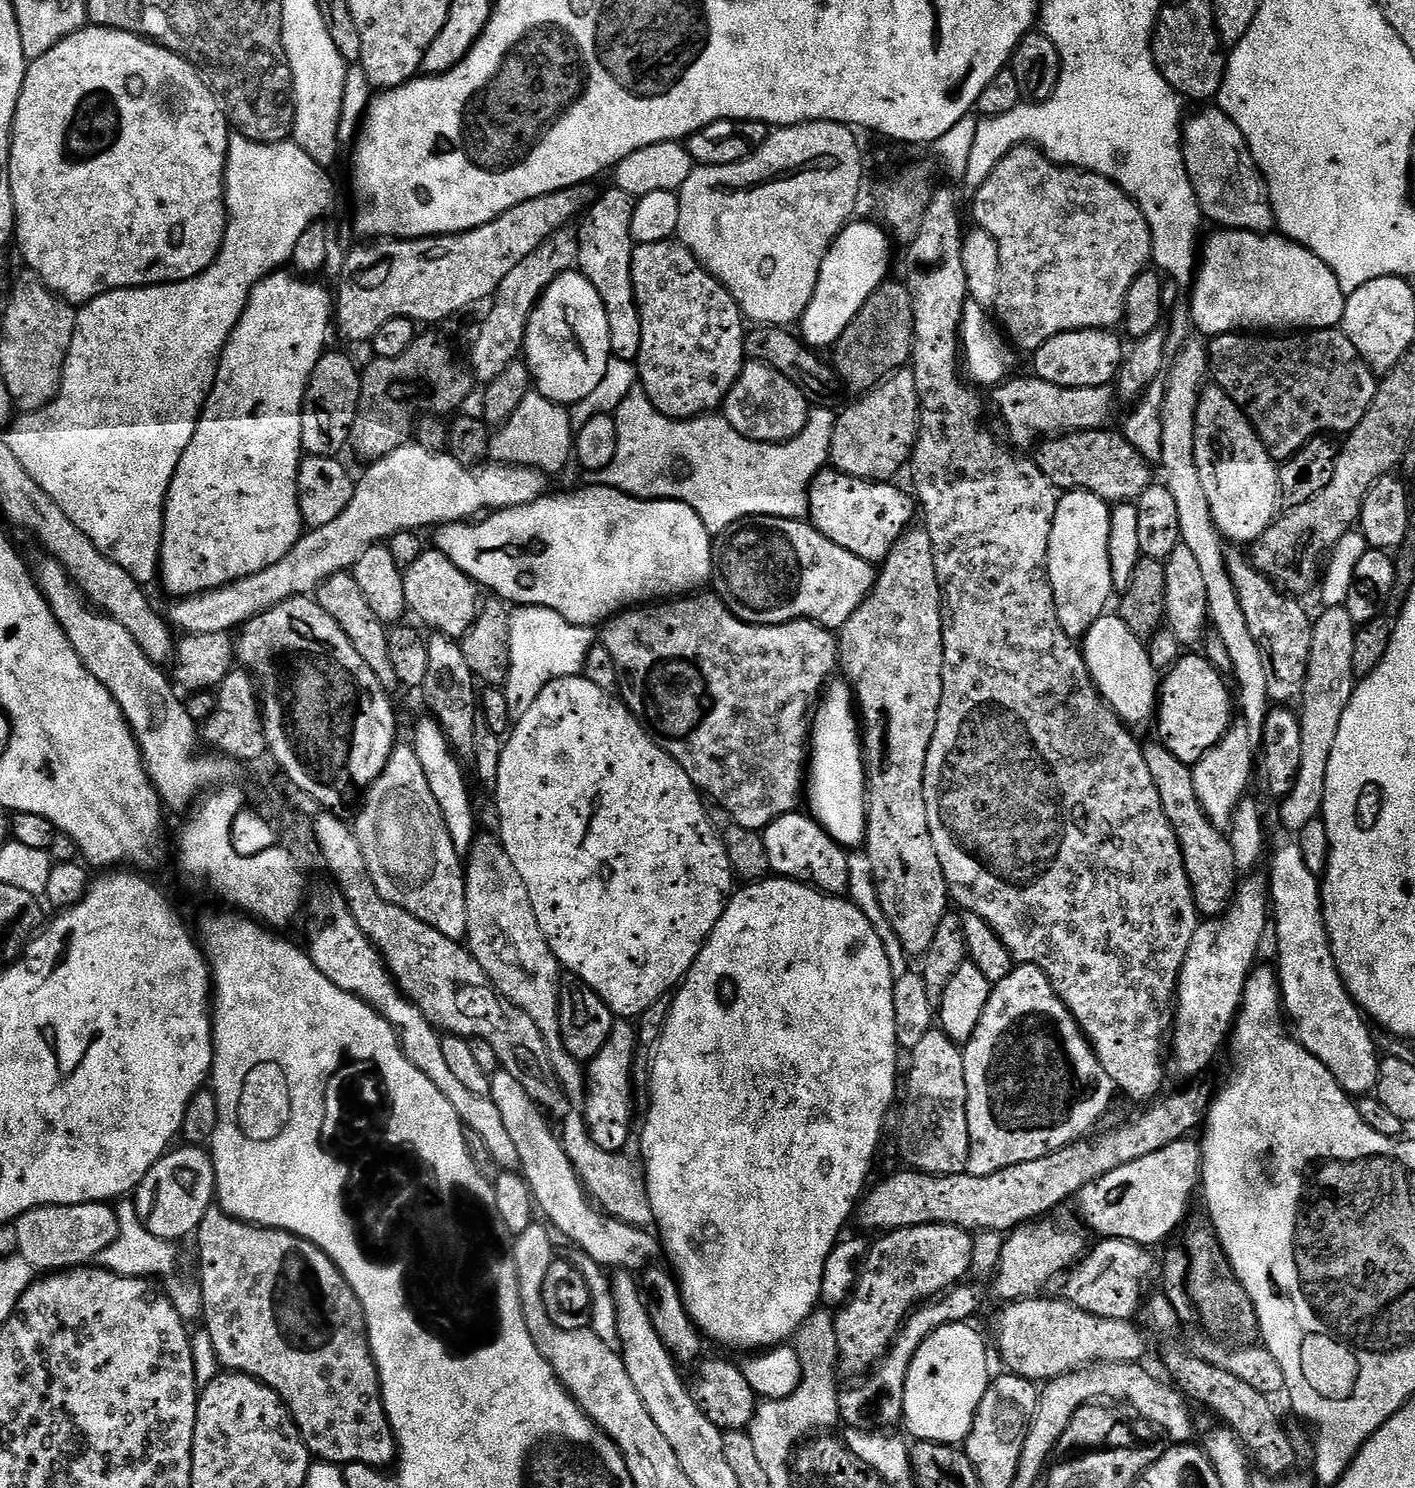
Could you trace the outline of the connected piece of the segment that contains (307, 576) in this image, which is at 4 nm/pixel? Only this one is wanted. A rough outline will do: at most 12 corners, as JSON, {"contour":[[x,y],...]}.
{"contour":[[415,442],[274,566],[166,613],[231,633],[311,597],[394,534],[533,504],[539,468],[472,467]]}

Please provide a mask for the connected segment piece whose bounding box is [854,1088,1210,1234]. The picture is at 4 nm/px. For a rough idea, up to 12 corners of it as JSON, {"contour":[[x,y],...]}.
{"contour":[[1184,1088],[1093,1144],[994,1174],[896,1172],[863,1193],[875,1234],[1007,1234],[1203,1125]]}

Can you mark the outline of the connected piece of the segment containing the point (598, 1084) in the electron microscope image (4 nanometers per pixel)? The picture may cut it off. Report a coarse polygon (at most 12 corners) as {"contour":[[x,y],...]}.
{"contour":[[613,1023],[586,1064],[584,1122],[607,1152],[634,1132],[638,1028]]}

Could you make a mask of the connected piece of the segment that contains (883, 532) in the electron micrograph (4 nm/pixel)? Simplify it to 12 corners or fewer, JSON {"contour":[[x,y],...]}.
{"contour":[[831,466],[807,519],[879,566],[918,516],[894,485]]}

